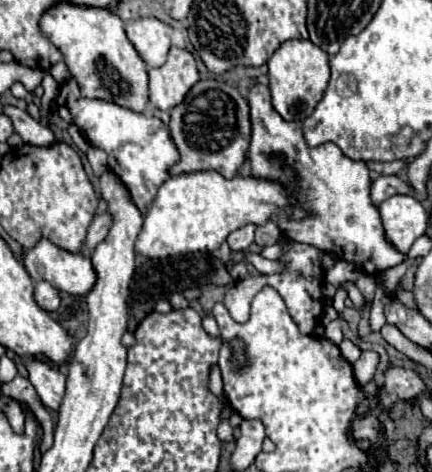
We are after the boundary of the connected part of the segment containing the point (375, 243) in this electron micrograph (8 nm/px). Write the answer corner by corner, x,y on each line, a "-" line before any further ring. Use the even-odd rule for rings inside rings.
254,84
248,90
246,100
250,104
252,122
252,138
248,148
252,176
280,182
300,200
306,210
314,212
314,218
298,222
284,214
278,216
280,230
296,242
312,244
322,252
332,252
338,258
356,262
366,274
376,274
400,264
404,254
400,254
384,238
378,210
374,204
370,204
370,176
366,164
346,158
332,142
310,148
302,136
300,124
282,120
282,116
272,108
268,86

